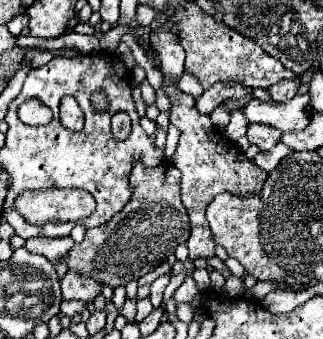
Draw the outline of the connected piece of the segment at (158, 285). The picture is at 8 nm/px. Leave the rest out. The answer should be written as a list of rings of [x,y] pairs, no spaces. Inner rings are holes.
[[[170,274],[160,276],[160,278],[156,278],[156,280],[152,282],[152,286],[150,286],[150,302],[152,302],[154,308],[160,308],[162,294],[164,294],[164,288],[168,286],[168,282],[170,282]]]

